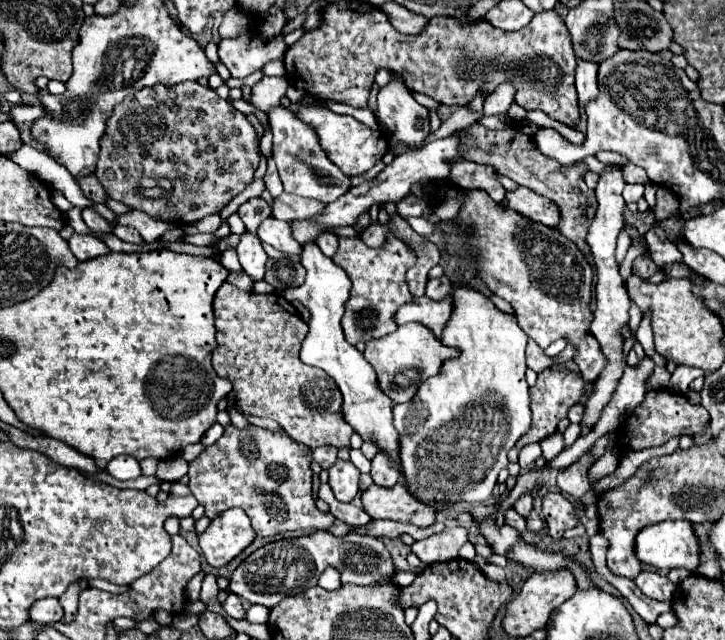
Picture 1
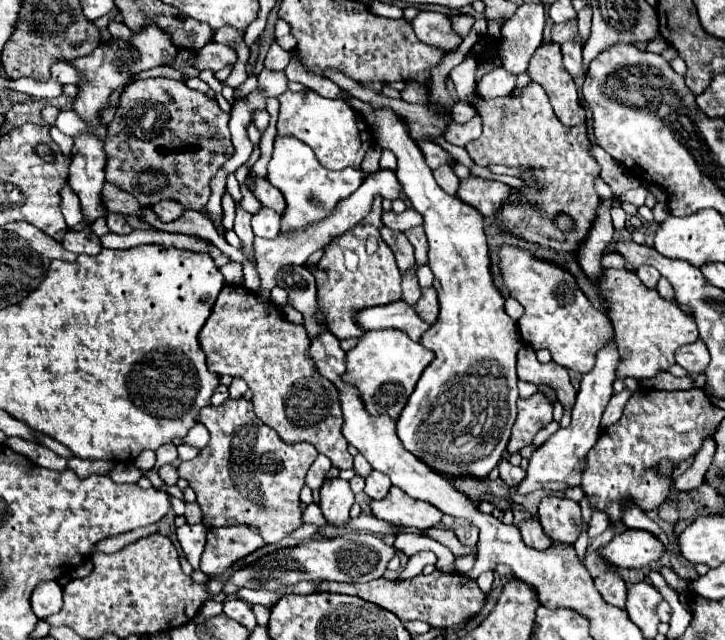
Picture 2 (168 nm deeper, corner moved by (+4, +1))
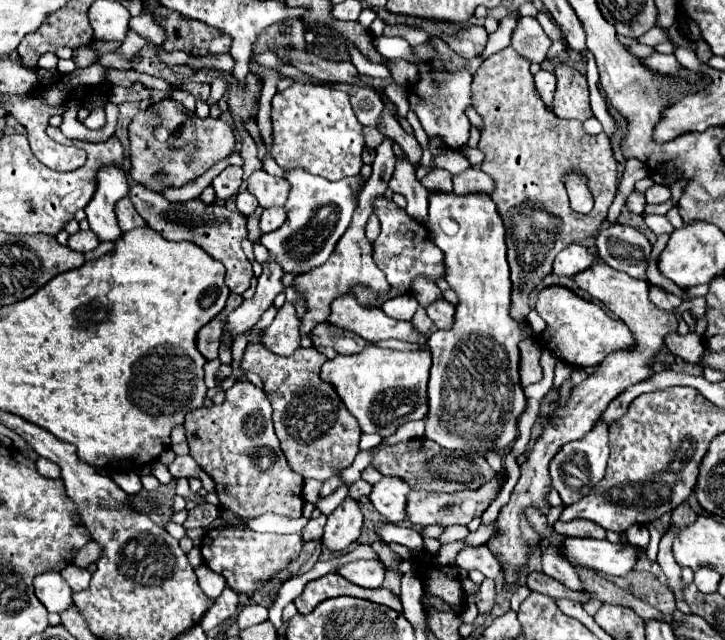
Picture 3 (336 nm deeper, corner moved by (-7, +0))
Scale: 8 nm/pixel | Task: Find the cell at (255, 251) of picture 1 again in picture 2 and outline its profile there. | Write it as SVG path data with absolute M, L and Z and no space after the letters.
M237 209L237 217L235 217L235 227L233 231L237 233L237 237L241 239L241 253L245 253L249 257L249 261L255 265L255 251L253 251L253 229L251 229L251 213Z

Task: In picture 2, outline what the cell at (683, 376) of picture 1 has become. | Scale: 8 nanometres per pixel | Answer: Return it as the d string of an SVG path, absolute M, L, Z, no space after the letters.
M699 339L697 343L679 349L677 351L677 361L685 369L689 369L691 375L699 375L709 365L709 351L705 349L705 343Z

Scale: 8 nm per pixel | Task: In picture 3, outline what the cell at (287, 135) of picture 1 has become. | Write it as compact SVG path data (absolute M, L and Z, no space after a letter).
M288 170L286 180L292 186L288 200L284 204L286 222L278 230L262 234L260 244L272 254L274 262L284 272L306 274L322 266L334 252L336 242L346 232L352 220L364 178L356 176L356 178L342 178L338 182L328 182L326 178L308 174L304 170Z

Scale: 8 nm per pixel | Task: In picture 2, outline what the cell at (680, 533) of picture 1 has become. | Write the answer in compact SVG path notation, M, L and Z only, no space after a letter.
M627 529L615 535L609 545L601 549L601 555L615 567L647 567L657 563L665 553L663 541L643 529Z

